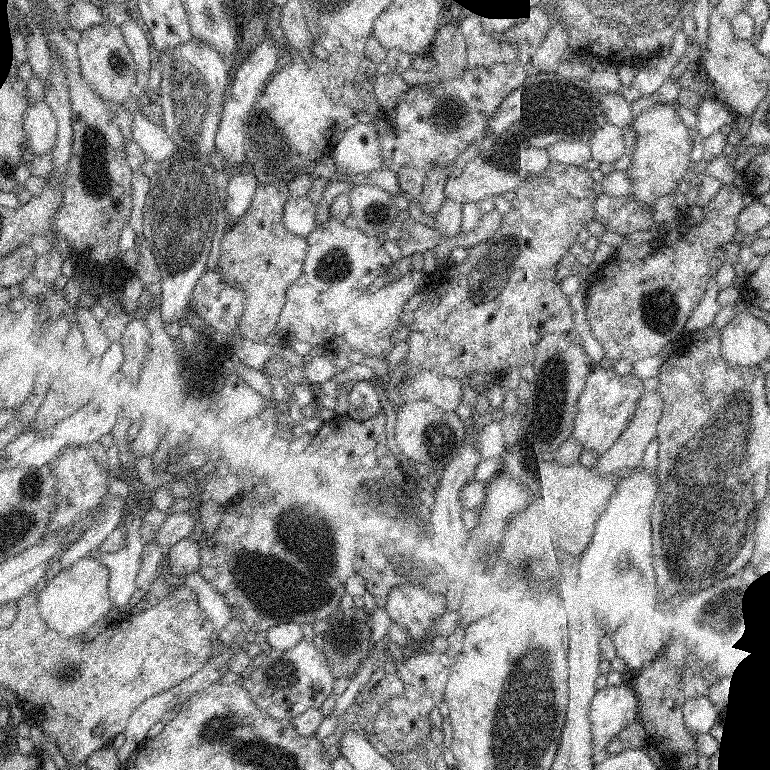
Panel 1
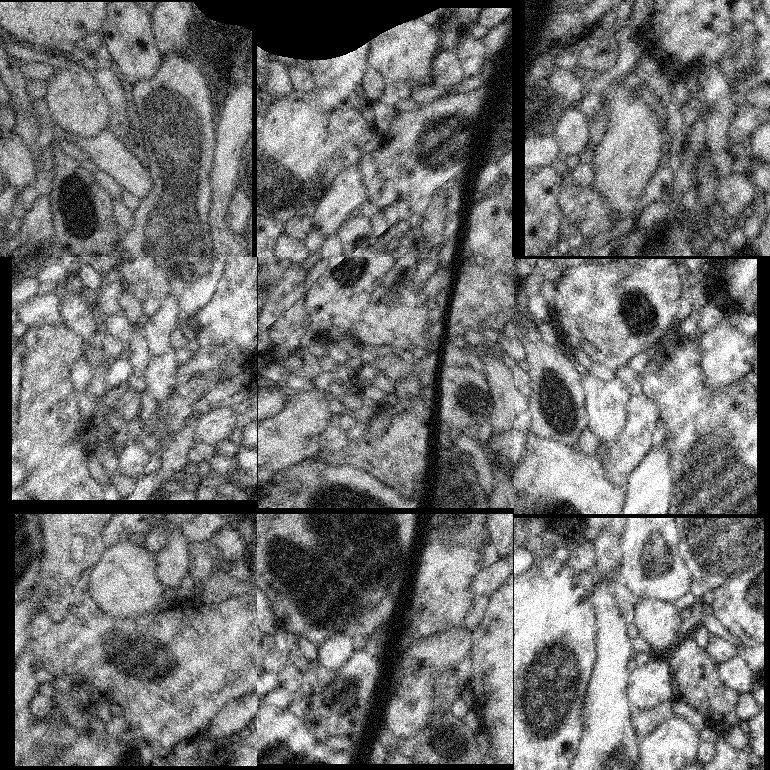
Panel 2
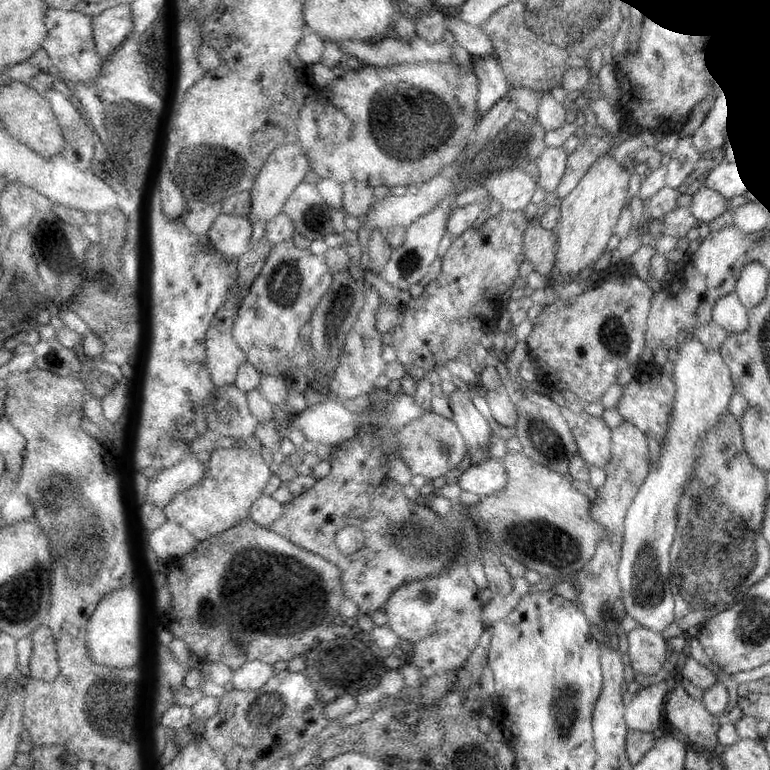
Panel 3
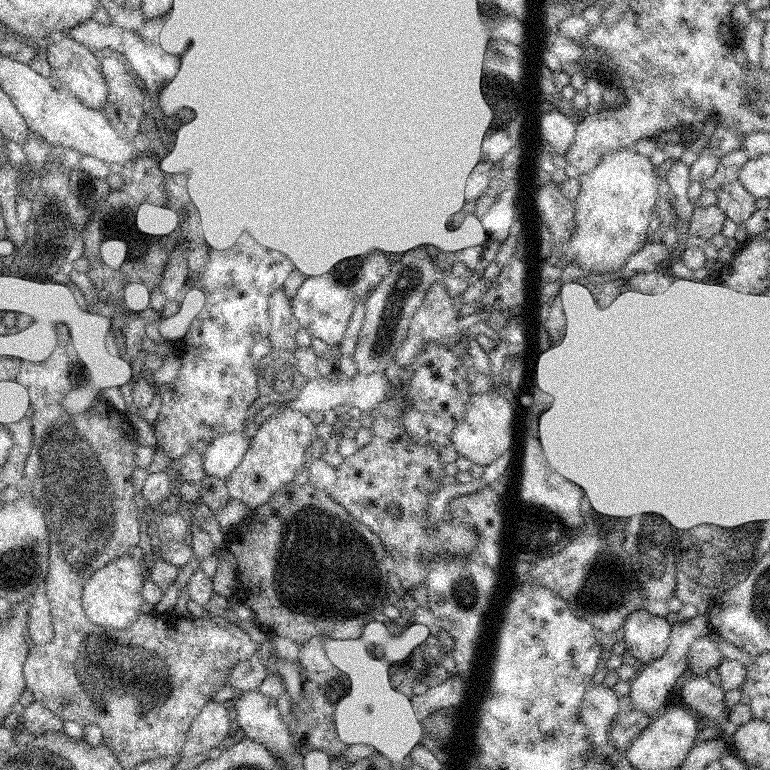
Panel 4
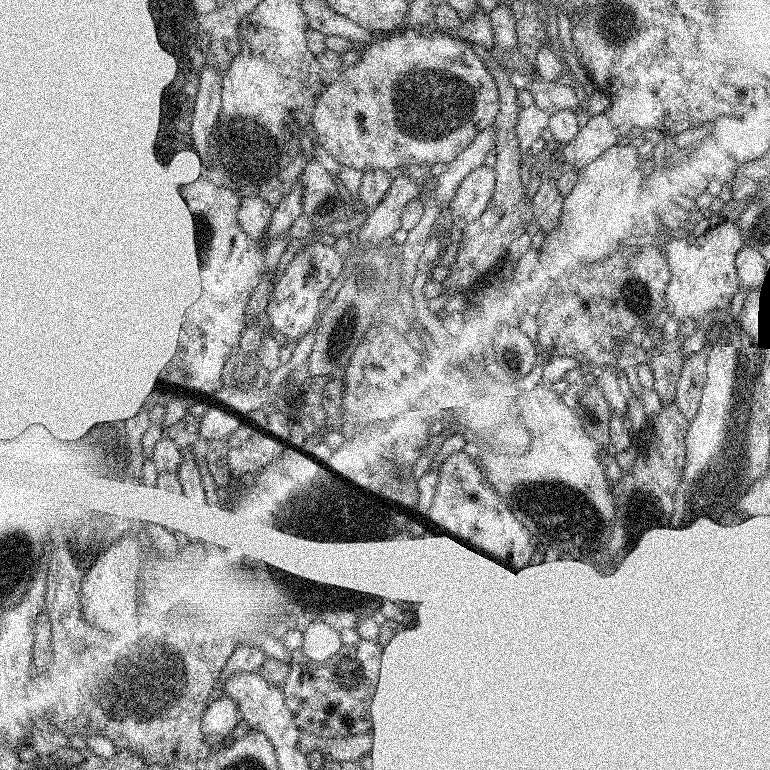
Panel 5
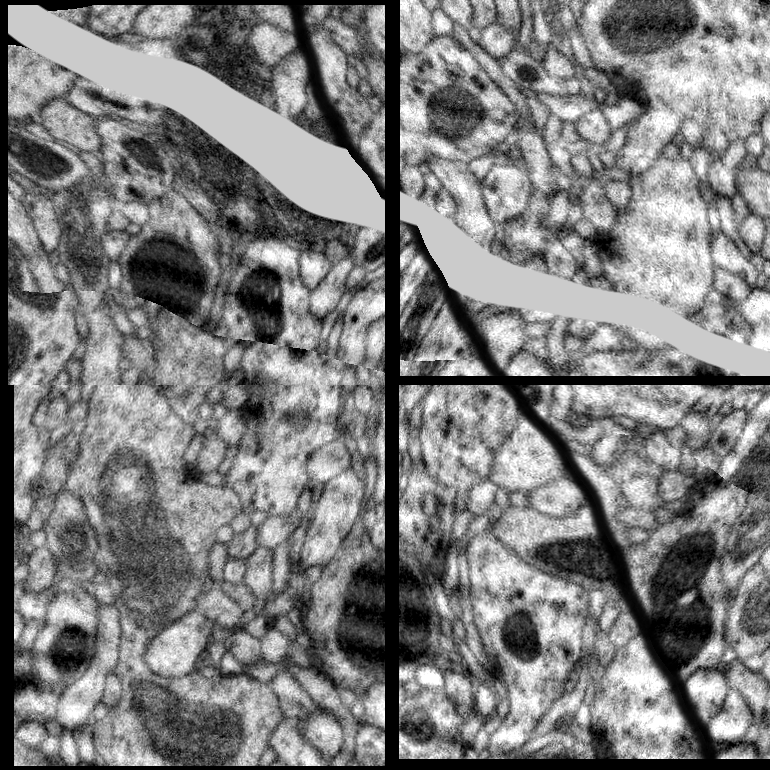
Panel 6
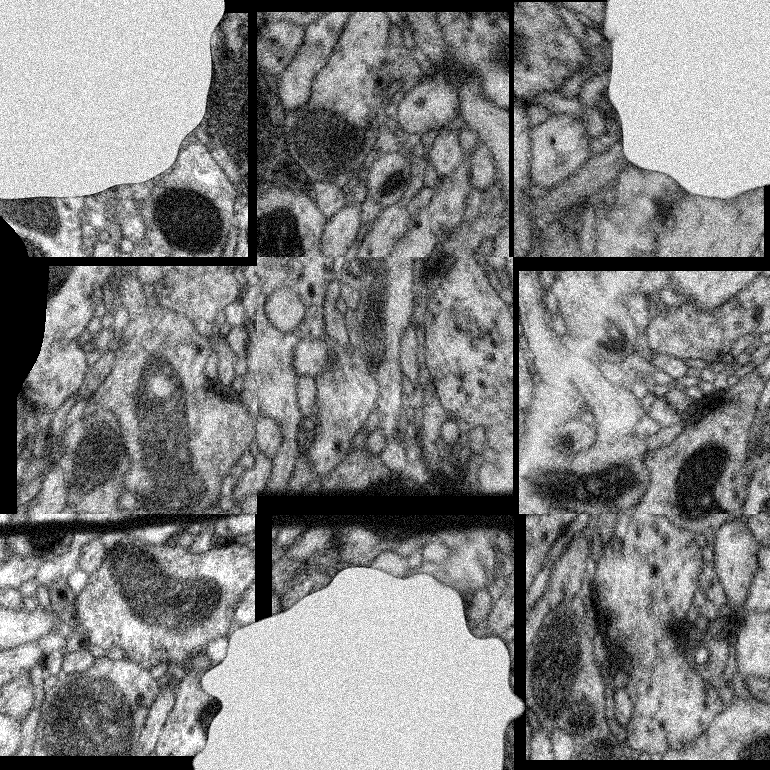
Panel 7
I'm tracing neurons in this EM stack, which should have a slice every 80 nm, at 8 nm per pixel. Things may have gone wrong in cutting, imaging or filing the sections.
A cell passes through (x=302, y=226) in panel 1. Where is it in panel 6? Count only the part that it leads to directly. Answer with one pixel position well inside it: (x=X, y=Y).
(x=315, y=268)

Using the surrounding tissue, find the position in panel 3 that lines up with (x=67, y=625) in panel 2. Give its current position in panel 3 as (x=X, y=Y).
(x=57, y=688)

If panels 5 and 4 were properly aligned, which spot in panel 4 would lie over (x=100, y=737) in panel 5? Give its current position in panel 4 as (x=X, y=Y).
(x=86, y=721)

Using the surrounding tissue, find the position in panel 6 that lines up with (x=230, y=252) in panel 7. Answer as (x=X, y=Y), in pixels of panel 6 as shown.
(x=214, y=317)

